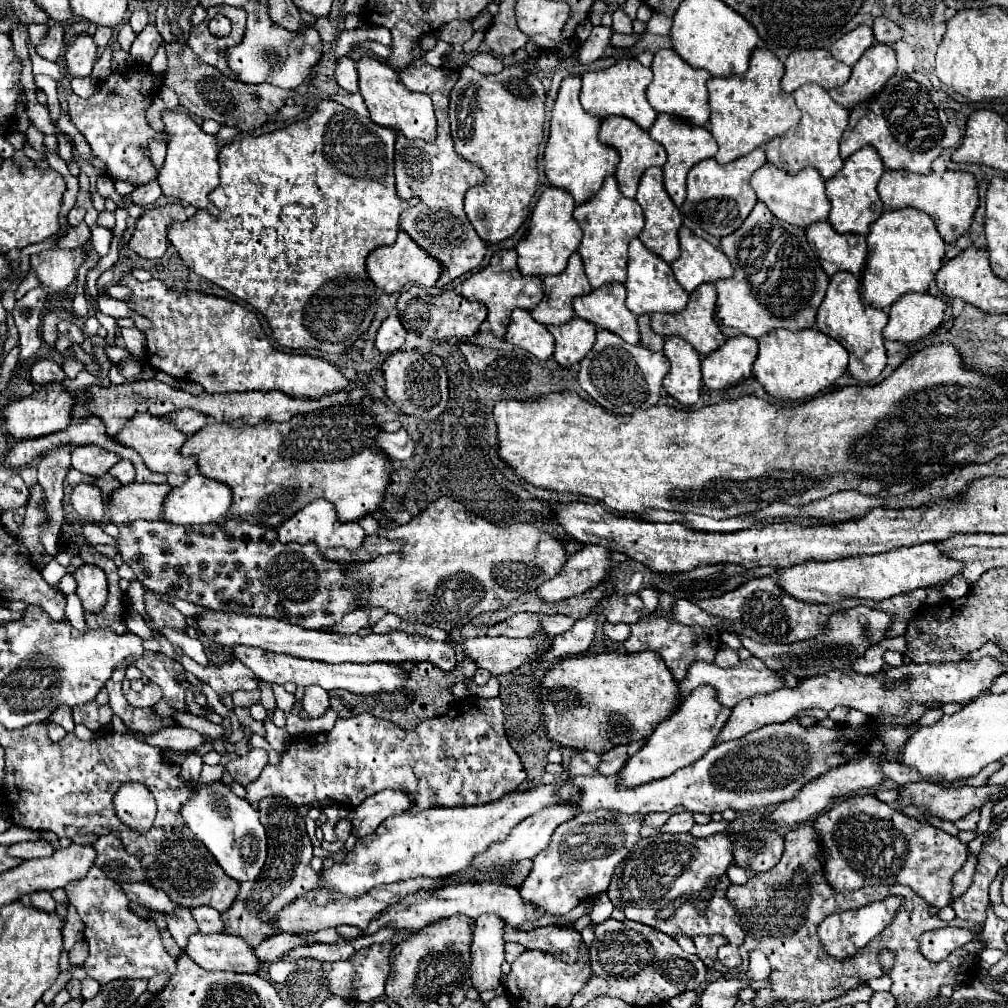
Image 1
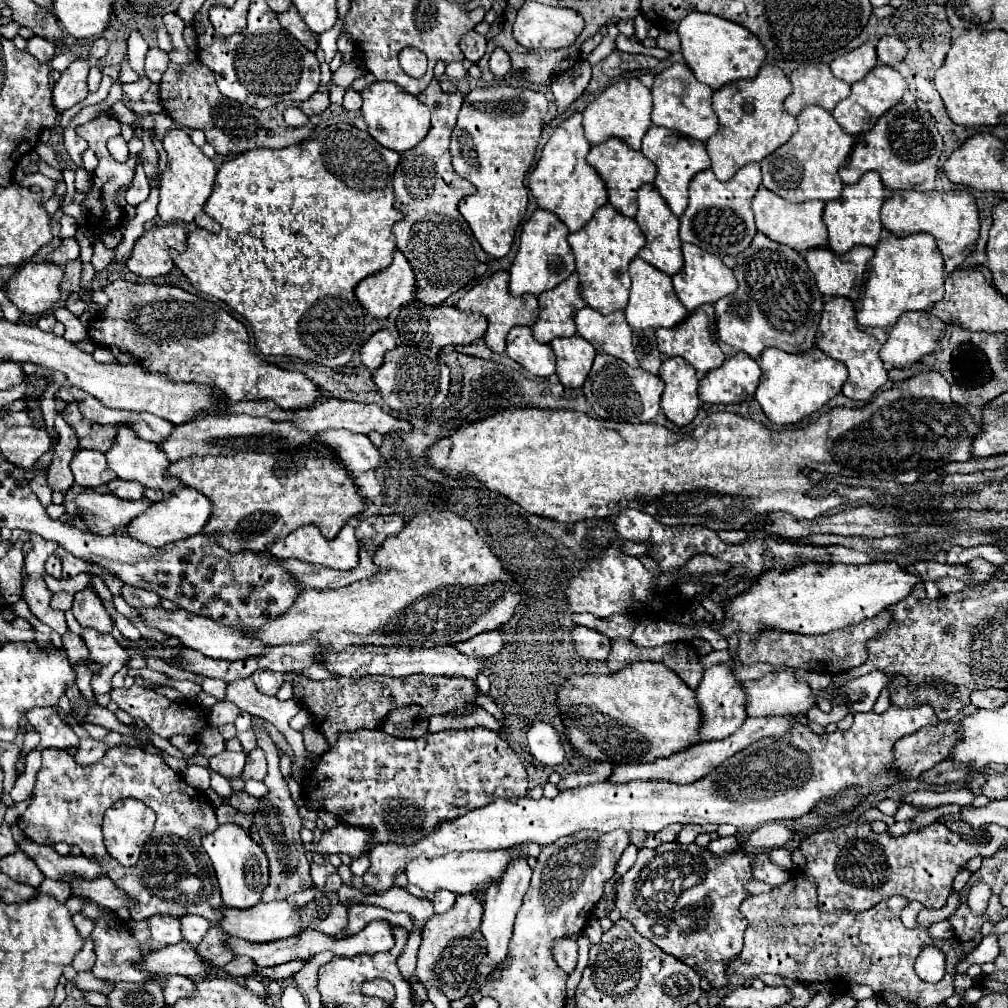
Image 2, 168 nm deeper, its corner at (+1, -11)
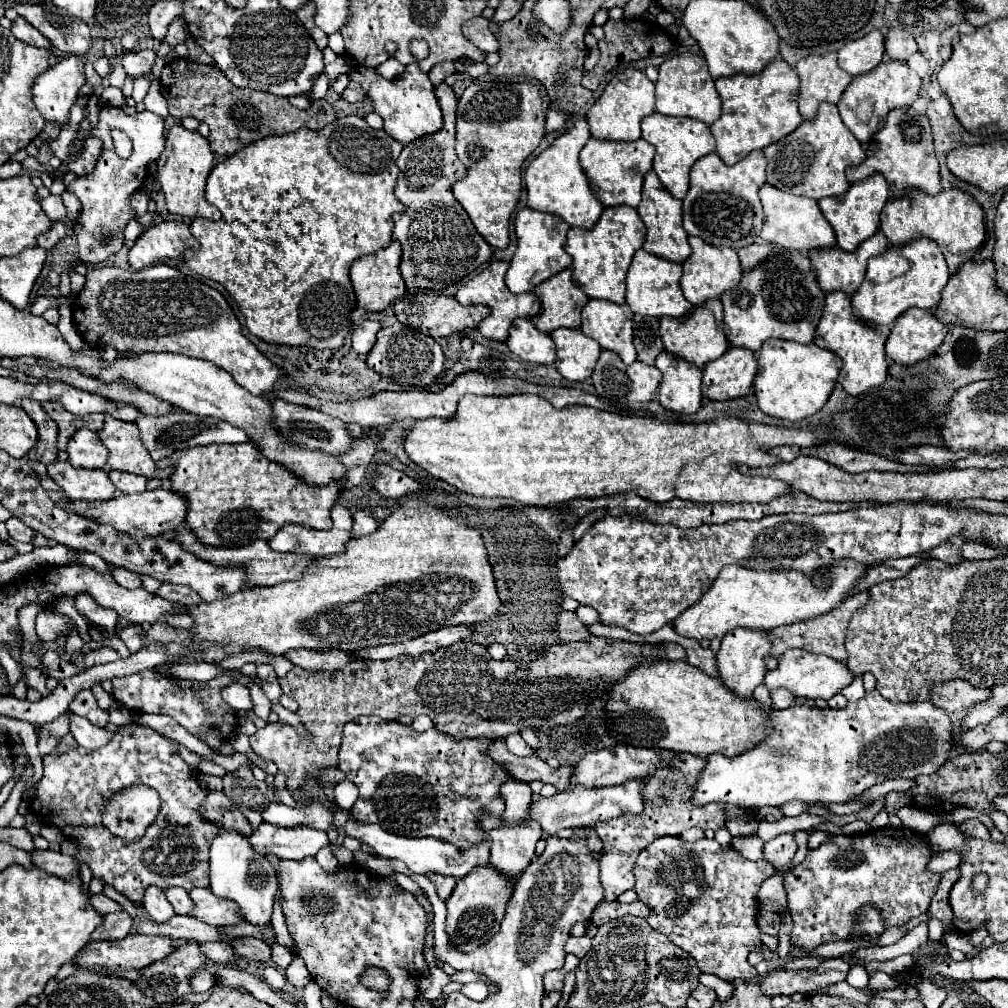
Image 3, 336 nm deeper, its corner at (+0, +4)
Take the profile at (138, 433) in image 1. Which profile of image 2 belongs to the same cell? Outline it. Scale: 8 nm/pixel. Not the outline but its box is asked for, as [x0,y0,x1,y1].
[106,426,184,494]

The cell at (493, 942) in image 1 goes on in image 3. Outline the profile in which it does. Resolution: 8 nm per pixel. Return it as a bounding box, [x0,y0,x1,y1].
[489,777,541,879]

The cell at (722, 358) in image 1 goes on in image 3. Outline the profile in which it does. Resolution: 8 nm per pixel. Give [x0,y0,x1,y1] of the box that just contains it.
[701,347,757,401]

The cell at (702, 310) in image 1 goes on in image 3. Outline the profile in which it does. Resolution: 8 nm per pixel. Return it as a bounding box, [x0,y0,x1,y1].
[661,305,729,367]

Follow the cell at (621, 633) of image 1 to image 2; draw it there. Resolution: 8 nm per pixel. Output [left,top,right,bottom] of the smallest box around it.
[572,626,610,660]

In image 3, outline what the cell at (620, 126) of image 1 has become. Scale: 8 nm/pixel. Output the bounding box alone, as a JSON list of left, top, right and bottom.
[581,139,655,207]

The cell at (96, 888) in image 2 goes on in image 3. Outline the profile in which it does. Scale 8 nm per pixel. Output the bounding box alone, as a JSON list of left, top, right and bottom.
[29,849,79,879]

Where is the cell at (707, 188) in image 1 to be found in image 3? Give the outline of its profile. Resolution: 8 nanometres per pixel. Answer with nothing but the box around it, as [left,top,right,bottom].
[683,151,767,249]

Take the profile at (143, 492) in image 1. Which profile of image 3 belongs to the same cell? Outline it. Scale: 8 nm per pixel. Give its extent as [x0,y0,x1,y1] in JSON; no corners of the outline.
[47,459,115,501]

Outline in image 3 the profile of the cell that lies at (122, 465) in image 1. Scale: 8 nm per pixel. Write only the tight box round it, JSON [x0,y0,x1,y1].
[109,471,147,493]

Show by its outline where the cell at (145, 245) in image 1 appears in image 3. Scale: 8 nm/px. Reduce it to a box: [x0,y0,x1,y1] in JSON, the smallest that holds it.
[129,221,199,269]

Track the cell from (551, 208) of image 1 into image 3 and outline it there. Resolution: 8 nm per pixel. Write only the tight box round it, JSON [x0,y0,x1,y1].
[505,209,571,293]

